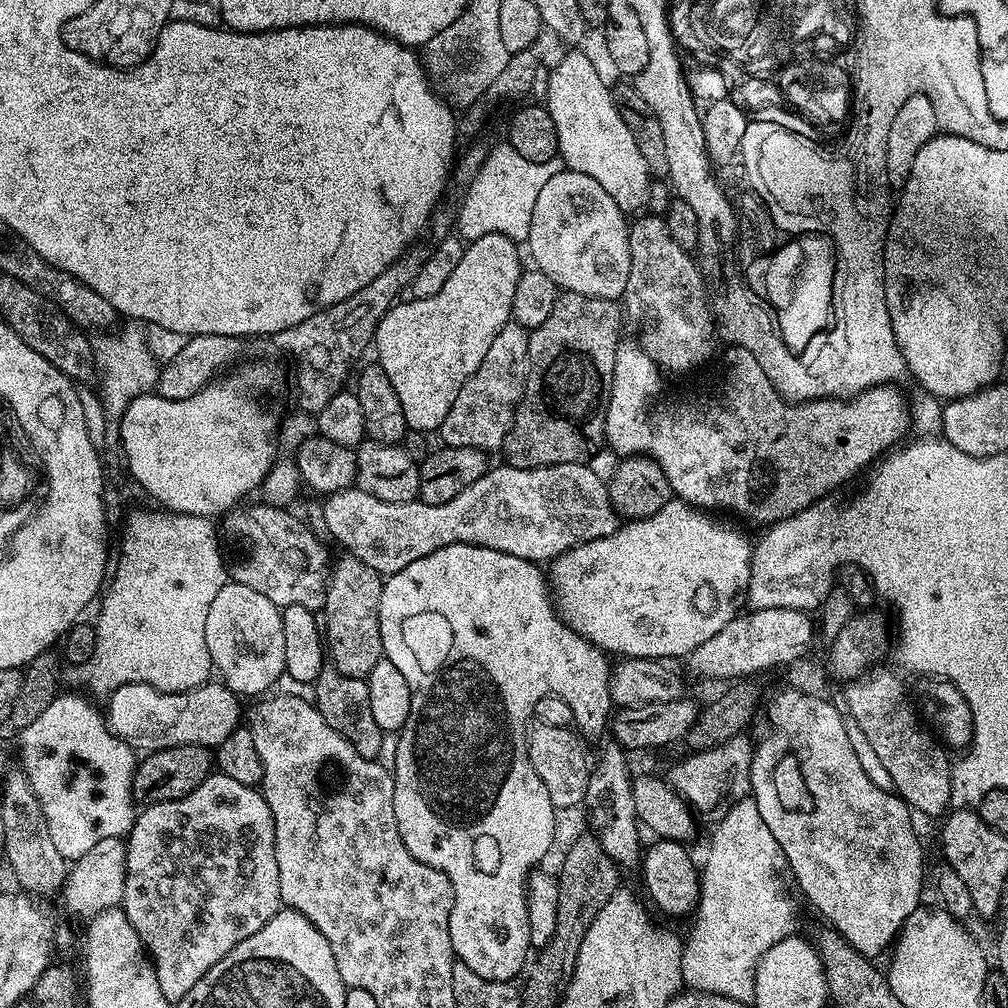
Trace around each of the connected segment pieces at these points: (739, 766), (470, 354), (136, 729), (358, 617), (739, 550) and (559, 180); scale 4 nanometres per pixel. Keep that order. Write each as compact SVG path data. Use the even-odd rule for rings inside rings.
M746 734L735 736L710 750L695 752L680 761L666 776L667 781L700 817L717 817L724 807L745 799L751 793L753 741Z
M486 234L471 241L464 249L462 262L458 262L458 267L450 273L450 278L446 278L438 294L393 303L378 322L374 337L375 359L382 370L386 370L386 378L390 378L390 386L394 386L398 402L402 402L402 414L406 414L409 428L427 434L439 429L446 414L450 414L450 406L454 406L454 398L458 398L458 390L462 390L478 366L482 366L482 358L486 358L486 350L490 350L494 338L498 338L498 330L512 320L514 290L518 288L522 271L520 252L516 248L519 248L517 241L502 234Z
M223 682L200 684L197 688L191 688L185 692L163 692L149 684L127 684L107 697L106 725L113 736L125 740L133 750L139 750L144 754L183 744L202 746L212 750L217 744L221 744L223 740L228 738L241 723L242 712L240 716L239 703L241 704L241 701L236 693L231 692Z
M340 554L331 565L322 597L322 632L326 637L326 656L331 667L350 678L365 679L384 655L380 633L380 595L384 580L356 556Z
M674 498L658 510L658 514L648 516L644 520L628 520L621 523L614 534L606 538L598 538L594 542L586 542L582 546L574 546L570 550L563 552L561 556L551 561L552 576L550 572L550 588L554 593L554 603L560 613L560 619L568 624L578 635L589 640L594 646L598 646L606 654L618 652L622 658L635 658L637 660L658 660L663 661L664 656L687 657L688 653L693 652L702 642L714 638L722 626L726 626L738 614L736 603L742 600L748 587L750 578L749 564L752 563L753 541L747 540L742 533L730 525L720 525L715 520L715 515L707 511L689 507L683 500Z
M565 170L554 174L554 178L550 178L538 193L526 247L532 251L532 260L536 263L533 265L546 274L557 289L619 301L628 291L629 227L618 202L614 202L614 198L610 198L594 178Z

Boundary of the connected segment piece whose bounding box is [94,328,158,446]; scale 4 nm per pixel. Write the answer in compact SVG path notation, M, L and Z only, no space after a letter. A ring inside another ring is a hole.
M128 328L121 336L108 335L112 334L100 334L97 335L100 337L95 337L94 351L98 385L100 384L98 395L108 421L106 438L109 445L116 446L120 442L120 417L123 416L126 406L137 403L145 393L155 389L158 364L148 352L145 337L140 332L136 333L134 329Z

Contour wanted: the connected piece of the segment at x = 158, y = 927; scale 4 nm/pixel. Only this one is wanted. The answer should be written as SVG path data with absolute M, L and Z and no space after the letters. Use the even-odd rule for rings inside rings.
M213 774L177 800L148 804L126 837L126 878L122 907L156 970L162 994L175 1004L238 942L258 934L282 907L278 858L274 858L274 818L263 791Z

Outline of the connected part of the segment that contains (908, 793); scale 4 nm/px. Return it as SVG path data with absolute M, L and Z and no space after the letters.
M869 671L845 687L848 688L844 692L844 700L848 703L847 715L850 720L852 715L851 723L854 728L856 723L857 728L855 731L864 735L868 743L865 744L867 751L878 754L886 774L890 774L892 788L907 802L909 808L919 815L921 812L924 816L943 817L952 804L952 764L948 760L949 753L922 727L913 701L911 704L904 693L903 682L892 672L876 671Z

